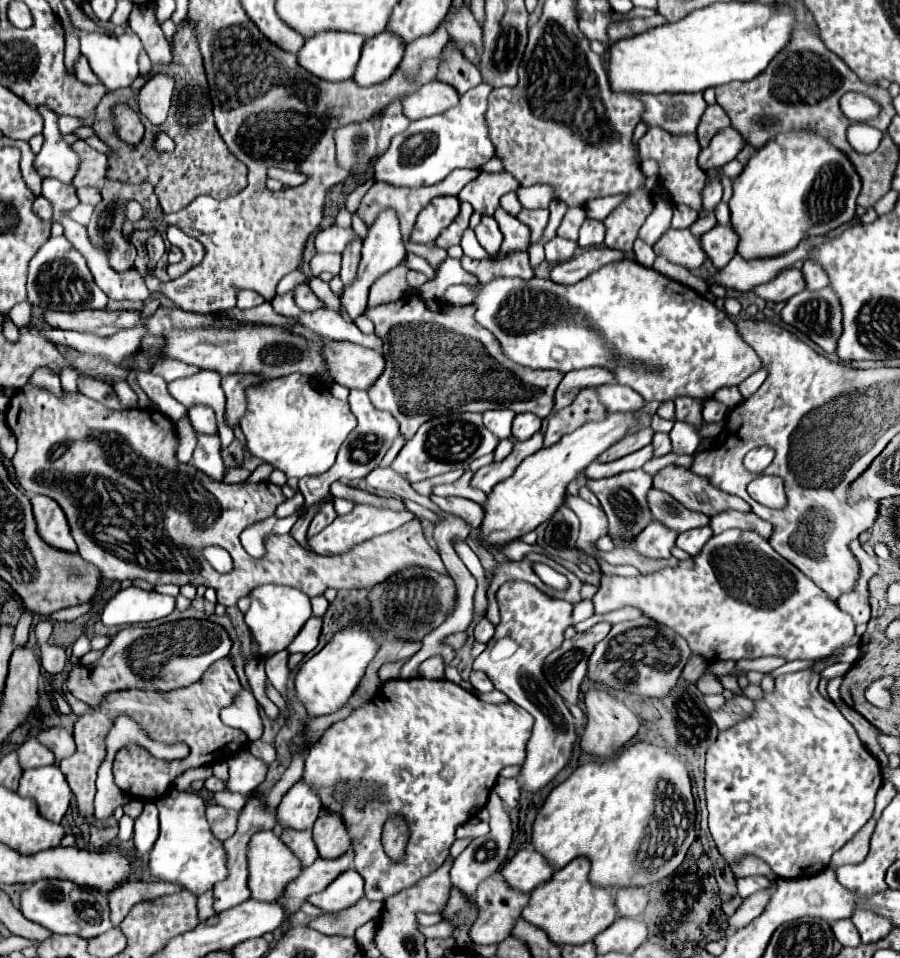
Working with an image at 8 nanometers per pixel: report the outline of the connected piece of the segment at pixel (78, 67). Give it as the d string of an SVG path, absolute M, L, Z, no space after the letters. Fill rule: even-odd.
M80 54L76 64L74 64L74 70L76 70L76 76L84 82L84 84L98 84L98 78L94 76L94 72L88 68L88 62L86 58Z

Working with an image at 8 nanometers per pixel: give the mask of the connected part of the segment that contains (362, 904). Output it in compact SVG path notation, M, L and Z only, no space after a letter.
M363 897L354 906L338 912L336 916L334 914L328 914L328 916L320 916L320 918L312 918L308 922L308 926L322 932L322 934L354 936L356 928L380 916L383 907L383 902L369 901Z

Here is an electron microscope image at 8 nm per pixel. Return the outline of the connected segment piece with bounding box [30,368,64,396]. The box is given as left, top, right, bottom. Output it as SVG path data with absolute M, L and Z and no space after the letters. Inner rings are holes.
M40 368L38 372L34 372L32 378L30 378L30 382L34 382L34 386L48 388L52 394L58 394L58 396L64 394L64 390L62 390L62 386L60 386L60 378L56 378L56 376L52 376L50 372L46 372L46 368Z

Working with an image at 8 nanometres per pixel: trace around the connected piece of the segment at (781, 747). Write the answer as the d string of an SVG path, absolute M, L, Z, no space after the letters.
M812 670L778 676L776 678L776 690L772 694L764 694L764 698L754 702L756 704L754 714L748 716L746 720L734 724L726 732L722 732L718 736L718 740L706 752L704 790L706 790L706 806L708 806L708 828L710 828L710 834L718 846L720 854L726 858L726 862L734 862L742 854L756 854L764 862L768 862L768 866L772 868L772 872L778 878L802 878L802 866L804 866L804 876L814 876L814 874L822 872L824 868L828 868L832 854L836 850L840 850L870 820L870 816L874 812L876 792L882 786L880 762L864 748L854 726L838 712L838 708L830 700L820 696L818 682L820 682L820 674L816 674Z

